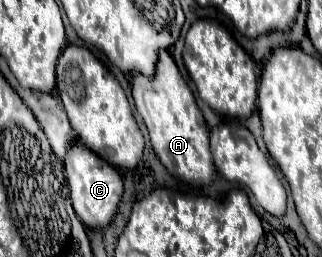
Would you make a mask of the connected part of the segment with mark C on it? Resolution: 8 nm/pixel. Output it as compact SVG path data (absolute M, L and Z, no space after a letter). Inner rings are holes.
M81 143L71 145L63 163L65 163L65 179L69 183L71 203L73 203L77 217L87 227L107 227L123 197L123 181L117 169Z

